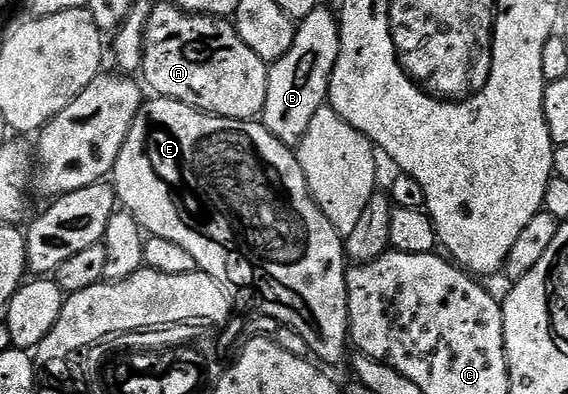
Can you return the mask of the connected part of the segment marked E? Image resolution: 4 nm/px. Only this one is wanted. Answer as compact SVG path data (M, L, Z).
M153 96L142 105L141 111L135 116L131 124L131 132L127 132L127 140L119 152L119 160L113 165L111 185L117 192L117 201L131 216L146 229L152 237L163 240L175 240L179 248L184 248L195 256L195 264L202 274L209 274L219 285L224 286L230 299L237 300L241 290L252 306L259 308L259 312L265 314L266 319L282 326L289 326L303 340L307 340L310 355L314 359L322 358L325 362L337 366L345 358L345 345L350 345L349 337L349 293L347 292L347 259L345 256L345 243L342 235L338 234L331 220L323 216L323 212L317 207L317 201L311 196L307 180L303 176L303 168L297 162L296 153L269 131L265 125L257 120L243 118L219 118L215 114L206 114L183 104L179 100Z

